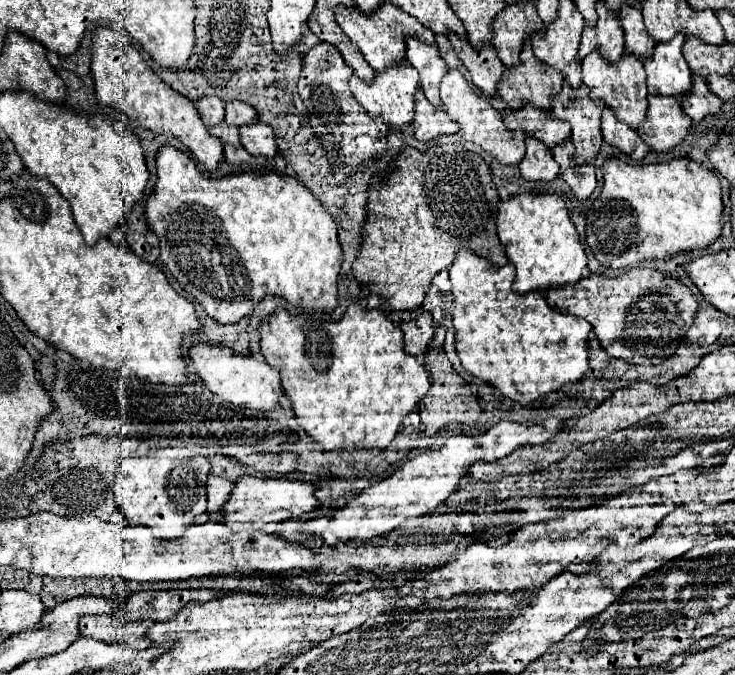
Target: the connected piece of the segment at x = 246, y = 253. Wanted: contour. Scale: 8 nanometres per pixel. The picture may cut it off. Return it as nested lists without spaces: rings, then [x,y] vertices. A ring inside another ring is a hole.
[[[164,145],[158,151],[156,169],[158,169],[158,183],[154,187],[154,193],[146,201],[146,221],[148,221],[150,229],[160,239],[160,261],[168,267],[168,271],[178,281],[178,285],[188,295],[192,295],[212,319],[216,319],[218,323],[238,323],[242,317],[252,313],[254,307],[266,295],[276,295],[276,297],[282,297],[284,301],[288,301],[288,303],[292,303],[296,307],[314,309],[314,311],[332,311],[336,307],[338,273],[340,273],[340,265],[342,265],[342,247],[340,247],[340,241],[338,241],[336,223],[334,223],[332,215],[320,205],[320,201],[306,187],[302,187],[296,179],[292,179],[288,175],[268,172],[258,175],[253,172],[242,172],[222,177],[222,179],[208,179],[196,169],[196,163],[192,161],[192,157],[188,153],[172,147],[172,145]]]

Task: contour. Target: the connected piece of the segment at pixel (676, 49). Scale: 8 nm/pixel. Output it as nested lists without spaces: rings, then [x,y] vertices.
[[[678,35],[674,37],[674,41],[668,41],[668,43],[658,43],[656,49],[654,49],[654,55],[650,59],[644,61],[644,69],[646,69],[646,85],[648,85],[648,91],[652,95],[670,95],[670,97],[684,97],[690,93],[692,89],[692,73],[684,61],[684,55],[682,55],[682,45],[684,45],[686,37]]]

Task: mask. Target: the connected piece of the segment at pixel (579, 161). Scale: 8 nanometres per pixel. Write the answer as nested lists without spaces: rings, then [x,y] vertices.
[[[564,85],[558,99],[554,99],[554,117],[560,121],[568,121],[572,127],[572,143],[576,147],[574,161],[578,167],[594,165],[596,155],[600,153],[600,147],[604,143],[600,129],[602,109],[604,103],[592,101],[584,85],[580,89]]]

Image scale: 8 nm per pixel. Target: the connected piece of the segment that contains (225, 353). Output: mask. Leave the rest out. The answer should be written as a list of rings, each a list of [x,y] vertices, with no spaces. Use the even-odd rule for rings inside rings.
[[[208,343],[194,345],[190,349],[190,357],[194,361],[196,373],[202,377],[206,387],[220,395],[224,401],[252,409],[258,413],[268,413],[274,411],[280,405],[280,397],[284,395],[284,389],[280,385],[280,373],[278,369],[270,367],[268,363],[256,359],[256,357],[244,357],[244,355],[234,355],[224,347],[214,347]]]

